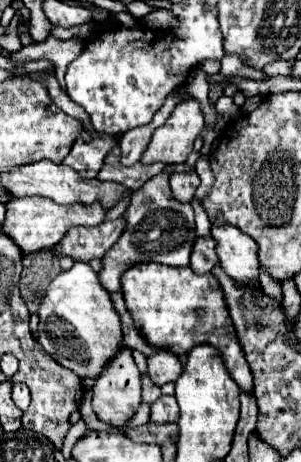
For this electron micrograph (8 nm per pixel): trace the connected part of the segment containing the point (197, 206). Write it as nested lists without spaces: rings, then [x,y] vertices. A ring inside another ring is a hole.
[[[197,198],[191,200],[193,210],[195,210],[195,232],[197,236],[211,236],[211,222],[207,220],[207,214],[203,212],[203,206]]]

